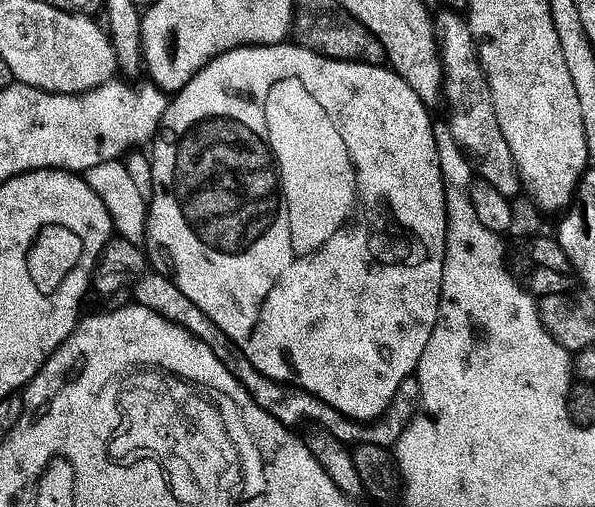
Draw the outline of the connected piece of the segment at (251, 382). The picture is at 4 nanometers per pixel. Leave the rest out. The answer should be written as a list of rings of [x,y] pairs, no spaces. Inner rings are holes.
[[[149,272],[136,283],[134,293],[136,293],[135,305],[150,308],[150,312],[158,312],[158,316],[170,320],[175,326],[186,328],[186,332],[190,332],[198,340],[202,340],[202,344],[210,347],[232,369],[232,373],[250,392],[252,399],[266,412],[270,412],[270,416],[274,416],[283,426],[300,428],[296,426],[302,425],[303,422],[310,422],[308,424],[328,430],[345,444],[373,442],[376,446],[391,447],[400,438],[405,425],[414,417],[414,399],[417,397],[415,381],[409,380],[400,387],[396,394],[396,401],[388,407],[382,420],[375,424],[353,422],[351,418],[339,414],[334,408],[315,398],[313,394],[307,394],[295,385],[275,382],[262,376],[262,372],[258,372],[258,368],[254,368],[254,364],[250,364],[250,360],[246,360],[246,356],[237,350],[235,344],[226,336],[226,332],[222,332],[222,328],[218,328],[218,324],[214,324],[214,320],[210,320],[210,316],[206,316],[206,312],[202,312],[202,308],[198,308],[194,300],[190,300],[190,296],[185,296],[182,288],[172,283],[171,277],[160,272]]]

